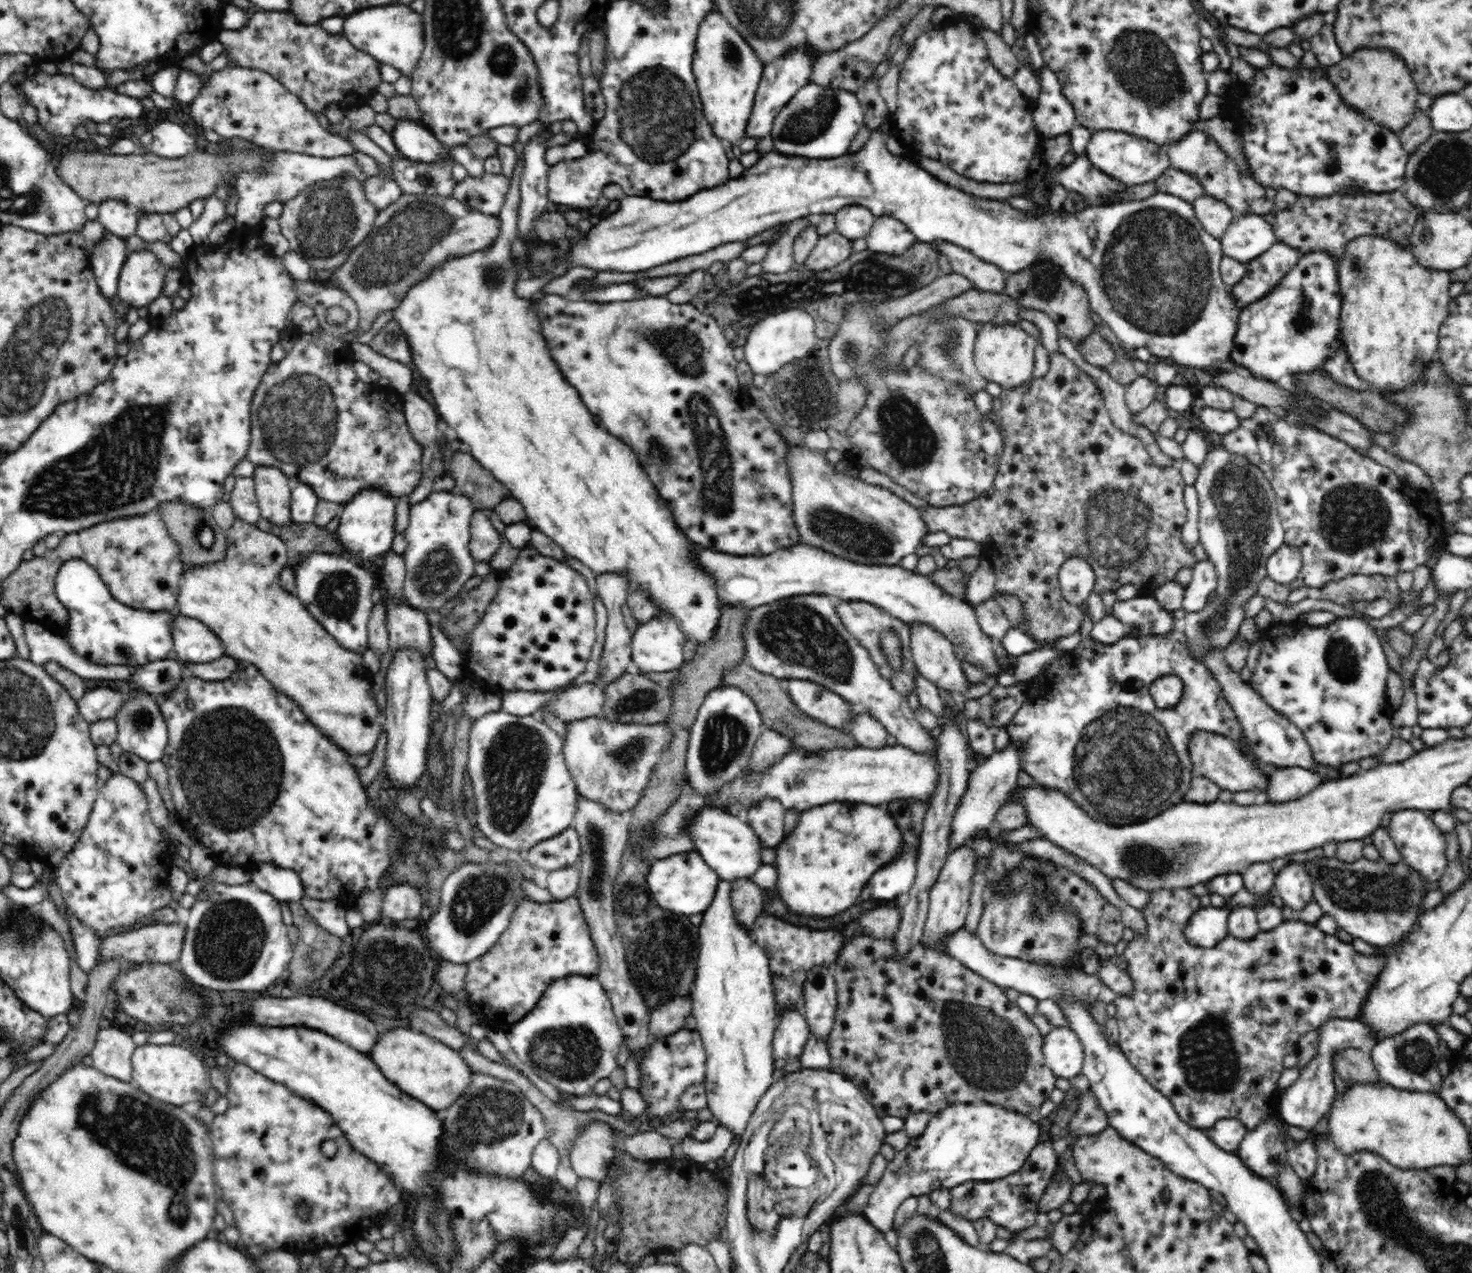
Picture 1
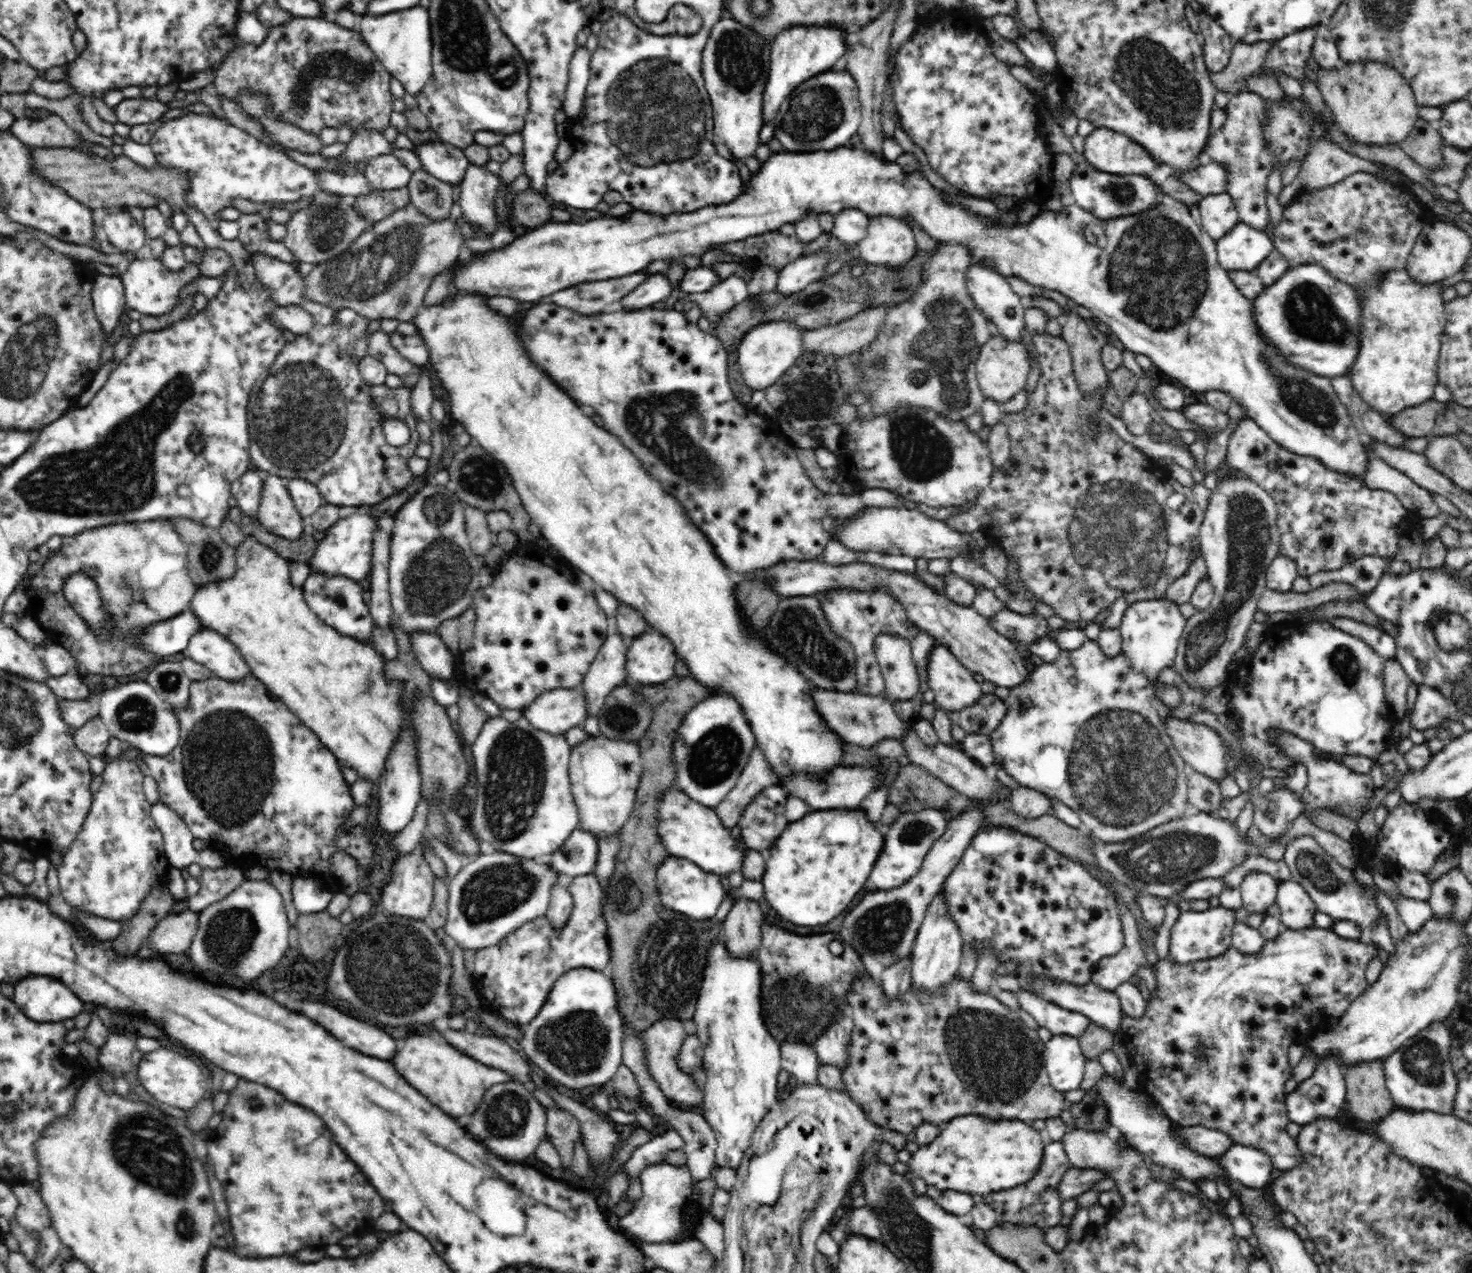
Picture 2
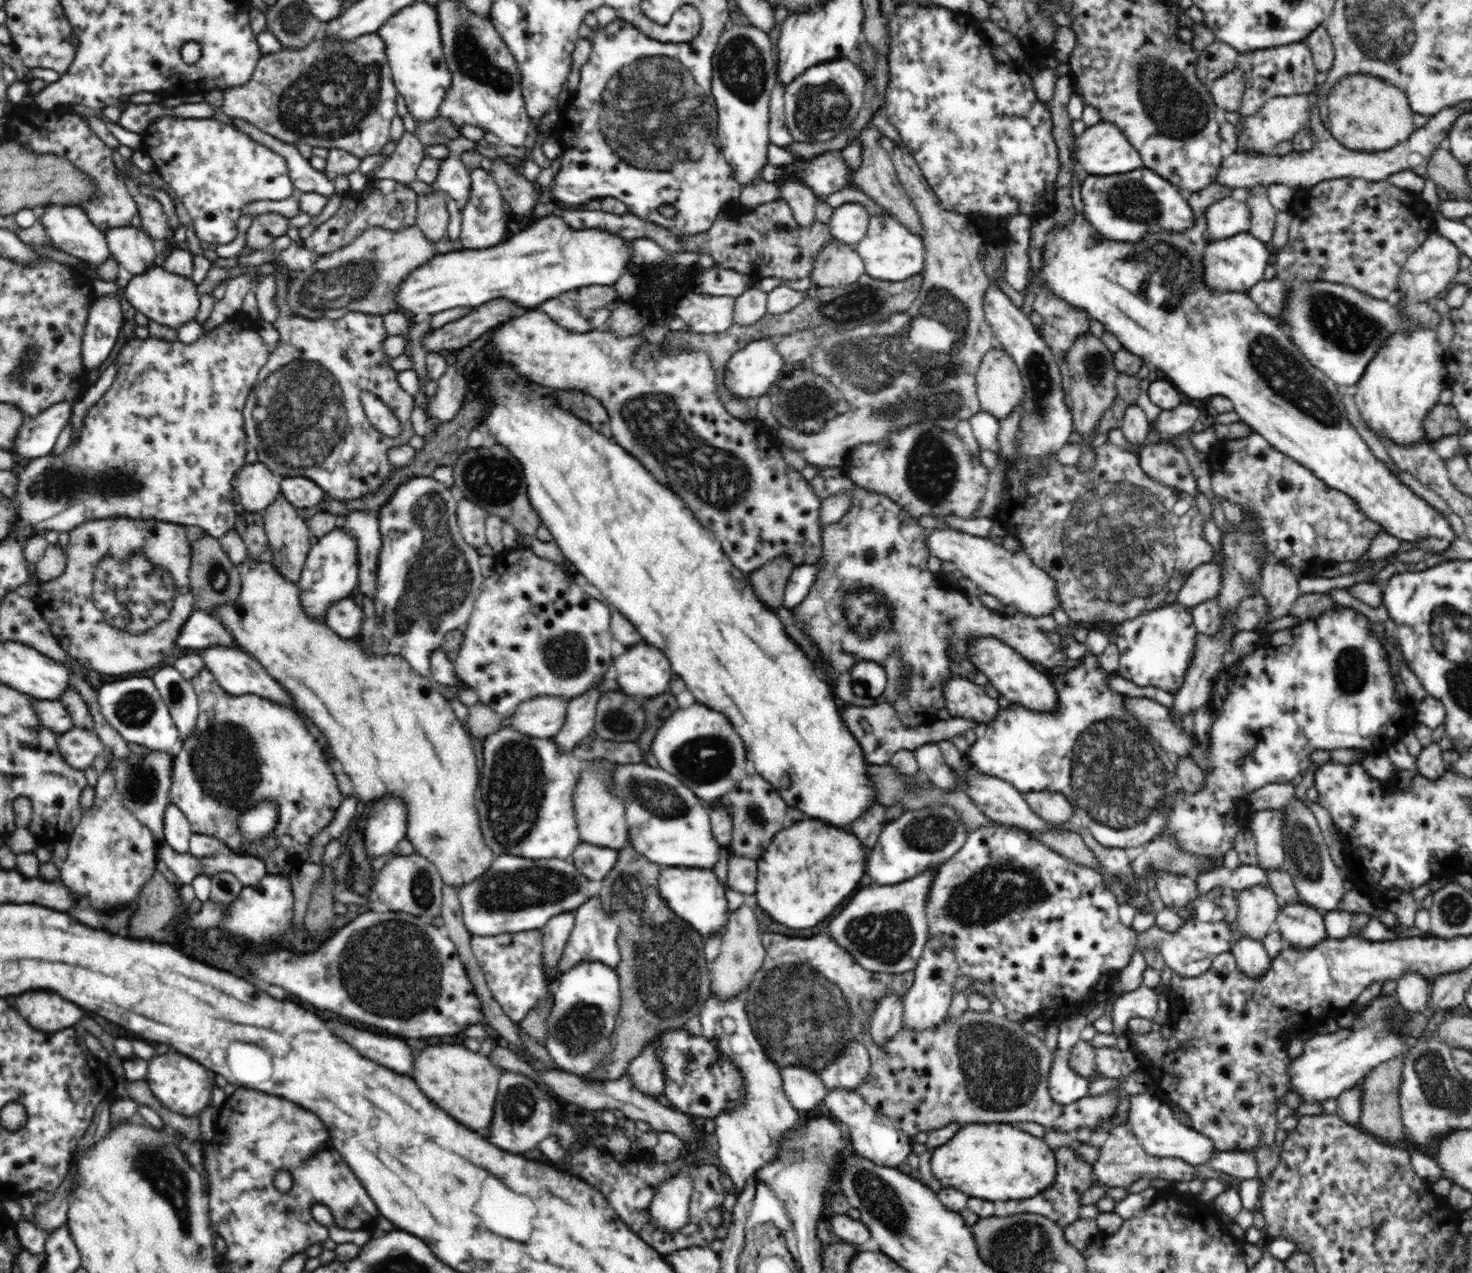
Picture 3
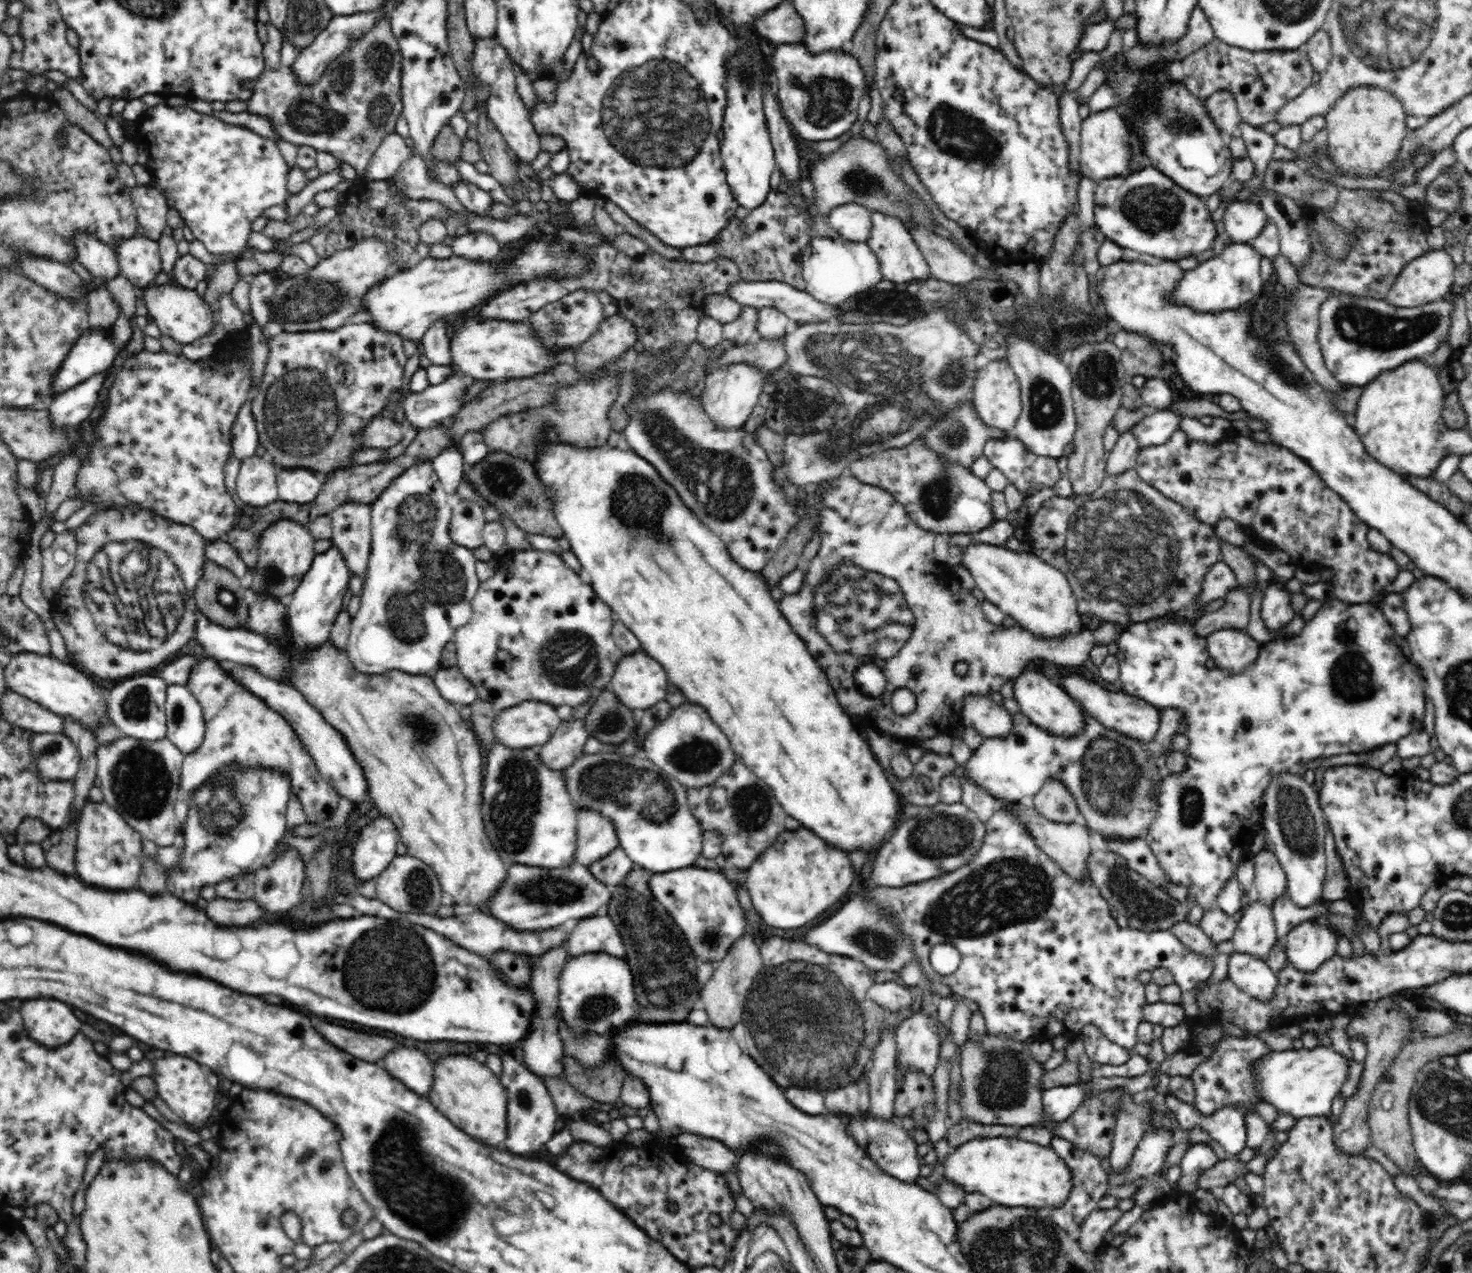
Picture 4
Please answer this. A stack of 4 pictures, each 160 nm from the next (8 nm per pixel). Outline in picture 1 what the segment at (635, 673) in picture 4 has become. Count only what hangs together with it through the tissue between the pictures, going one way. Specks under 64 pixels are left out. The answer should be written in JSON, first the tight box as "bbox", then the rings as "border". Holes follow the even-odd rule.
{"bbox":[631,612,685,674],"border":[[[657,612],[646,624],[640,624],[631,638],[631,659],[633,670],[639,674],[646,672],[670,672],[679,669],[684,664],[685,634],[677,620],[665,612]]]}

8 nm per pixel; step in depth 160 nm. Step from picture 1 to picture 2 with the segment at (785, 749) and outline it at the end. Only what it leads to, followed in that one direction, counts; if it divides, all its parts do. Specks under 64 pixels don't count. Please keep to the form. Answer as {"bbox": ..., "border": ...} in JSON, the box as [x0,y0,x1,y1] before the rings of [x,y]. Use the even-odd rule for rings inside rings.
{"bbox":[714,746,779,828],"border":[[[756,746],[750,753],[750,758],[748,758],[734,788],[714,808],[719,821],[726,828],[734,828],[753,798],[763,788],[778,784],[779,778],[765,760],[763,750]]]}

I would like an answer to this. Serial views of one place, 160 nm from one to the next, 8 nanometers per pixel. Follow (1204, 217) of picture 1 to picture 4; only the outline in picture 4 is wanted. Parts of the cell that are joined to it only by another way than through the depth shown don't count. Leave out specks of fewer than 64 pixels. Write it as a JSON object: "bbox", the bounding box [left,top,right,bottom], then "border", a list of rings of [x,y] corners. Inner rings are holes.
{"bbox":[1222,200,1269,243],"border":[[[1235,200],[1224,211],[1222,220],[1233,243],[1250,243],[1263,232],[1269,218],[1260,204]]]}

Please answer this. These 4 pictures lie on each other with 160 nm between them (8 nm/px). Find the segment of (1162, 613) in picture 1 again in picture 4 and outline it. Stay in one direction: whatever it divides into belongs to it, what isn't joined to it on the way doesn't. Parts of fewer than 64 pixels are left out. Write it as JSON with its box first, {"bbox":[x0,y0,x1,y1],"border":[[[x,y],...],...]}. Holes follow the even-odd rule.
{"bbox":[1116,598,1426,911],"border":[[[1328,598],[1319,610],[1305,622],[1299,634],[1283,637],[1282,640],[1274,639],[1268,643],[1262,643],[1258,658],[1252,666],[1246,666],[1240,674],[1232,674],[1218,667],[1207,668],[1206,660],[1210,657],[1205,638],[1197,635],[1194,630],[1193,621],[1186,618],[1175,618],[1174,613],[1154,619],[1137,622],[1128,625],[1122,636],[1118,638],[1118,651],[1116,657],[1119,662],[1119,679],[1122,692],[1131,694],[1148,702],[1162,711],[1164,708],[1177,708],[1182,711],[1184,722],[1182,731],[1188,736],[1189,744],[1185,750],[1185,769],[1177,776],[1163,777],[1158,786],[1158,808],[1149,824],[1148,832],[1144,835],[1145,841],[1152,849],[1154,856],[1158,859],[1160,868],[1164,869],[1167,878],[1174,885],[1185,886],[1189,892],[1188,904],[1194,903],[1201,906],[1204,911],[1210,910],[1210,906],[1216,902],[1218,894],[1226,886],[1228,880],[1236,877],[1236,868],[1240,862],[1245,860],[1250,842],[1263,828],[1263,816],[1261,798],[1269,787],[1274,777],[1281,776],[1285,772],[1295,772],[1300,763],[1307,763],[1315,758],[1328,758],[1336,754],[1358,754],[1362,756],[1386,744],[1394,744],[1408,734],[1418,730],[1424,730],[1424,717],[1426,712],[1426,693],[1424,692],[1424,681],[1420,676],[1415,662],[1402,653],[1392,625],[1384,618],[1382,609],[1370,603],[1352,604],[1345,603],[1340,599]]]}

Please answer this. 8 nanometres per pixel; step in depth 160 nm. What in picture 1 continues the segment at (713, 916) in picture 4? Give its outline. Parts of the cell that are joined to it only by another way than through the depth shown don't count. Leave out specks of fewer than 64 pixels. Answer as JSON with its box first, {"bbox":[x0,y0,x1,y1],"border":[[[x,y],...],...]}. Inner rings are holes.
{"bbox":[647,850,720,917],"border":[[[694,850],[654,860],[647,874],[647,883],[655,902],[663,909],[686,917],[704,913],[714,900],[714,892],[720,880],[717,872]]]}

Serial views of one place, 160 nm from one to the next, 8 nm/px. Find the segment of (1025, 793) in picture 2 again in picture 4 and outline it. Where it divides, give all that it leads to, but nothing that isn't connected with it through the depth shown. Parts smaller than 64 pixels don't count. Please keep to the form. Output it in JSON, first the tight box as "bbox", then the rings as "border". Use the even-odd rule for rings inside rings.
{"bbox":[1033,777,1080,825],"border":[[[1056,777],[1047,778],[1033,796],[1035,809],[1048,820],[1067,825],[1080,821],[1080,811],[1074,795]]]}

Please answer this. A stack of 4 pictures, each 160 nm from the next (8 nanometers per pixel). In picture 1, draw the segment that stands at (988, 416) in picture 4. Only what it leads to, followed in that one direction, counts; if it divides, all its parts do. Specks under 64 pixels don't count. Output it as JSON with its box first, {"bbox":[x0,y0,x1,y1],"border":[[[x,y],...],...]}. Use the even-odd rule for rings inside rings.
{"bbox":[973,323,1037,388],"border":[[[980,323],[974,342],[973,361],[978,374],[987,382],[994,382],[1004,388],[1017,388],[1029,382],[1036,364],[1035,348],[1037,340],[1018,325]]]}

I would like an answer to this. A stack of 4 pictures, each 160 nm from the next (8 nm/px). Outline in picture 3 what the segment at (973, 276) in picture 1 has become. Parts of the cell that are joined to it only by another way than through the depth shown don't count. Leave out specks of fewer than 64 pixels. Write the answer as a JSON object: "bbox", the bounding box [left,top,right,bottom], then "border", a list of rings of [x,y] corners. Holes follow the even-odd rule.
{"bbox":[982,286,1073,458],"border":[[[990,286],[982,298],[982,307],[993,335],[1002,348],[1012,357],[1023,379],[1024,395],[1021,399],[1022,413],[1019,428],[1022,432],[1020,455],[1026,458],[1044,457],[1060,452],[1073,433],[1073,416],[1064,402],[1062,374],[1050,347],[1036,333],[1034,324],[1016,307],[1010,297],[998,286]]]}

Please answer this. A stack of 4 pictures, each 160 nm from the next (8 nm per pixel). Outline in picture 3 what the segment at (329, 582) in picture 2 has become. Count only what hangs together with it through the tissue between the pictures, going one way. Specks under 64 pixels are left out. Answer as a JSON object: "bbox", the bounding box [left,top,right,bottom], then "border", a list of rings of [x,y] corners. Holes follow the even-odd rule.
{"bbox":[324,595,365,638],"border":[[[349,595],[328,608],[324,622],[340,638],[357,638],[365,618],[363,608],[356,605],[353,596]]]}

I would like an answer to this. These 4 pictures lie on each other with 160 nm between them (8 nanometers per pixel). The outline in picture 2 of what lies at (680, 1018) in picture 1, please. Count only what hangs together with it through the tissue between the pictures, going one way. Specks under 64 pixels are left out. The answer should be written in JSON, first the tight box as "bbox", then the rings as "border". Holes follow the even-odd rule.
{"bbox":[643,1017,704,1107],"border":[[[675,1017],[659,1020],[643,1032],[643,1039],[646,1046],[647,1071],[654,1079],[654,1082],[656,1082],[660,1090],[662,1090],[674,1105],[684,1103],[693,1107],[703,1102],[704,1093],[702,1087],[692,1079],[692,1076],[682,1073],[677,1066],[682,1044],[684,1044],[686,1036],[683,1021]]]}

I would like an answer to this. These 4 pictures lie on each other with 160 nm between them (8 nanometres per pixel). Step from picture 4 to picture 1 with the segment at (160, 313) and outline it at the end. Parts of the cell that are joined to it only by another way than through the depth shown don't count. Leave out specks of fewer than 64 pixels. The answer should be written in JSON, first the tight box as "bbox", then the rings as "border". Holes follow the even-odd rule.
{"bbox":[117,249,168,308],"border":[[[142,249],[130,253],[118,278],[117,295],[132,307],[142,308],[152,304],[164,294],[164,278],[168,266],[151,251]]]}

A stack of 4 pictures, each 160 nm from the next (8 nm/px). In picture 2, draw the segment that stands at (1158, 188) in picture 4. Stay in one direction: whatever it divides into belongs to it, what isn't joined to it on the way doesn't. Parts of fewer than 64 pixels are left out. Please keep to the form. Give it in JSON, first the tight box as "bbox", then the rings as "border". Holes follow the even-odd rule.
{"bbox":[1068,162,1165,220],"border":[[[1087,162],[1076,165],[1068,181],[1075,203],[1101,220],[1114,220],[1114,218],[1146,212],[1154,208],[1159,201],[1164,201],[1165,197],[1159,192],[1158,184],[1148,175],[1117,175],[1100,172]]]}

